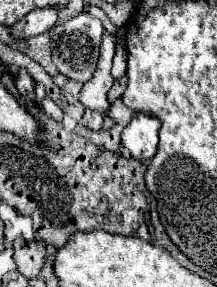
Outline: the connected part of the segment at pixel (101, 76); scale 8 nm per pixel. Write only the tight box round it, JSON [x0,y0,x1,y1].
[79,34,115,112]

